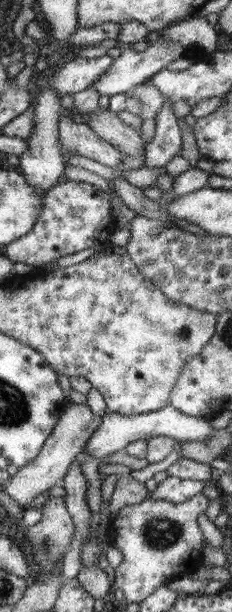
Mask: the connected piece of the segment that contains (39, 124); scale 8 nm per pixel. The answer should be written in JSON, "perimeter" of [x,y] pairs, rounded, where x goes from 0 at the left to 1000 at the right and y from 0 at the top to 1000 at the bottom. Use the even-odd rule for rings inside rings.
{"perimeter":[[[181,141],[142,165],[147,217],[116,224],[116,245],[82,253],[82,275],[108,296],[159,314],[198,315],[224,304],[276,292],[280,257],[263,248],[250,227],[250,199],[276,180],[263,175],[254,152],[216,141]]]}

